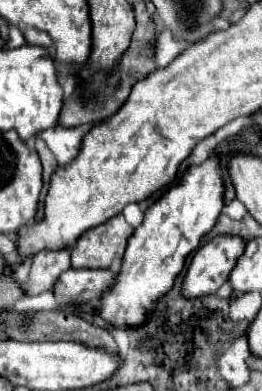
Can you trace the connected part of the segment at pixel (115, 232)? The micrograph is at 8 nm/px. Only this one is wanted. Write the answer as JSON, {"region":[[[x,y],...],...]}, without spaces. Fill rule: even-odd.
{"region":[[[122,215],[108,219],[106,223],[86,231],[72,247],[72,267],[86,269],[110,269],[122,261],[128,237],[134,227],[126,223]]]}

